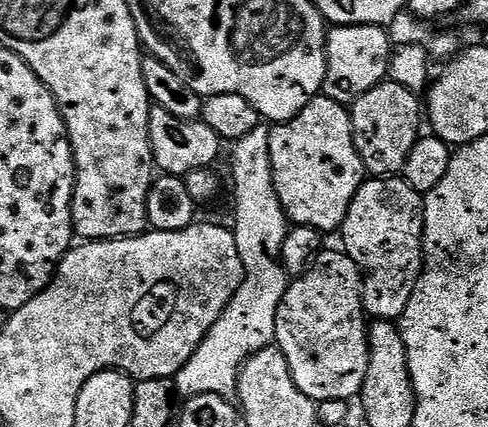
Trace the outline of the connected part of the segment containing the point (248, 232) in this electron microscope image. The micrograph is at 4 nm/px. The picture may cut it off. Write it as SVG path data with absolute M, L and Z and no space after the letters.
M262 125L251 129L247 137L239 137L233 144L233 223L231 230L235 237L235 245L239 245L239 257L243 261L245 280L243 285L231 297L227 309L211 325L211 329L203 337L199 349L191 353L191 361L183 365L183 369L175 376L175 387L182 396L202 395L215 393L226 397L236 396L237 379L241 375L241 367L255 353L274 346L275 343L275 317L279 313L279 305L283 301L283 293L287 293L291 276L285 272L281 263L283 241L291 229L291 224L285 218L285 210L279 201L279 193L275 193L275 181L271 169L271 137L270 128Z

